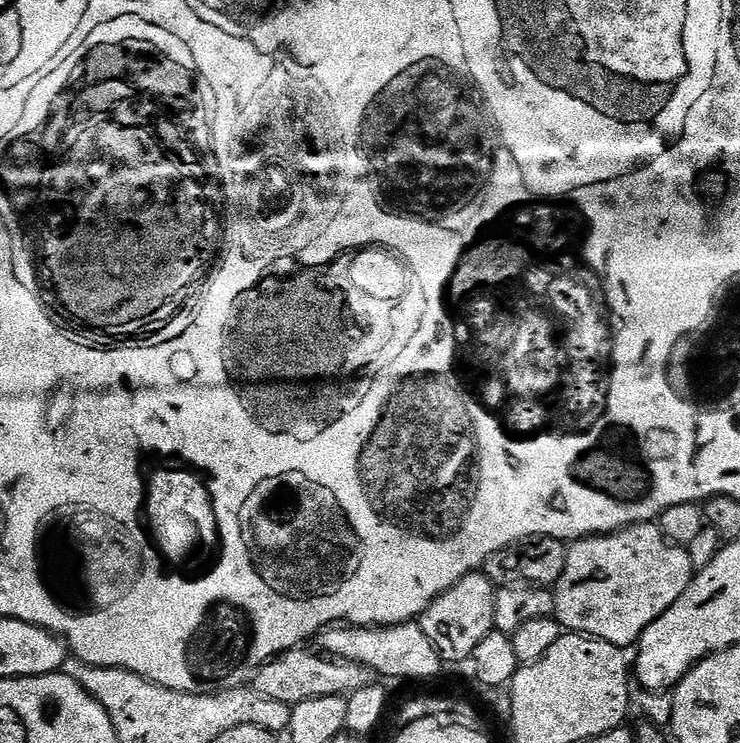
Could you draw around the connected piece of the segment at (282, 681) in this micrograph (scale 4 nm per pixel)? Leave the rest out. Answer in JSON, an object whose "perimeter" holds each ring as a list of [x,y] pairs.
{"perimeter":[[[297,646],[267,660],[255,674],[255,692],[266,698],[275,698],[278,702],[294,705],[306,702],[310,698],[347,697],[373,683],[374,673],[366,666],[349,660],[329,658],[316,650],[307,652],[306,649],[307,647]]]}

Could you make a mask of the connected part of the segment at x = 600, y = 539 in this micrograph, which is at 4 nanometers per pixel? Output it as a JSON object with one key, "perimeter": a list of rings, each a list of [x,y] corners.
{"perimeter":[[[659,523],[632,524],[618,532],[599,536],[585,536],[573,543],[568,549],[566,570],[556,585],[555,619],[559,620],[561,629],[578,632],[582,636],[592,636],[596,640],[605,640],[614,646],[627,649],[628,644],[635,645],[640,635],[657,620],[686,590],[692,581],[694,569],[687,547],[677,546],[664,537]]]}

